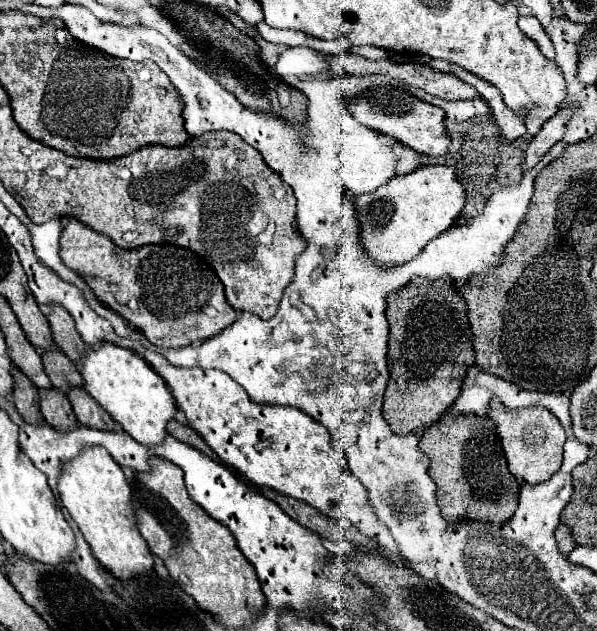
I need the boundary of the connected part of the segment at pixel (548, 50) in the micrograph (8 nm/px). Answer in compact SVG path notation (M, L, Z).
M520 16L518 26L520 26L520 30L522 30L530 40L534 40L534 42L538 44L540 52L542 52L548 60L554 60L554 46L552 46L552 42L550 42L548 34L544 32L542 24L540 24L534 16Z

